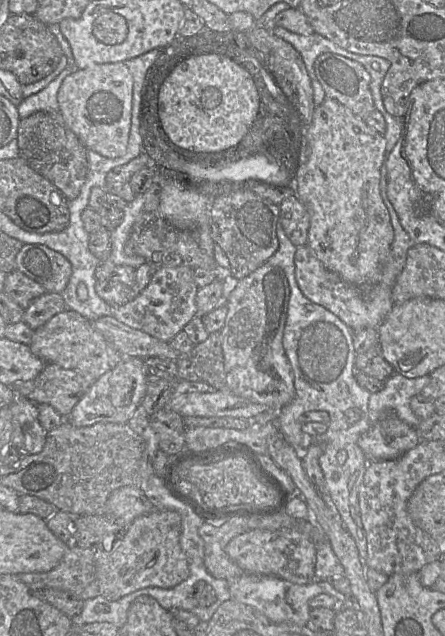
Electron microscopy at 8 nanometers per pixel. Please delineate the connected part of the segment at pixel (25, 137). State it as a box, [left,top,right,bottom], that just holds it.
[17,111,89,200]

